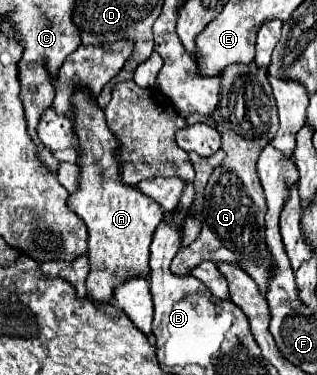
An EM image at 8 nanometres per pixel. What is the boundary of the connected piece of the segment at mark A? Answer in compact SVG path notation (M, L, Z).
M76 89L72 95L72 113L74 113L74 129L80 141L82 153L78 155L78 191L70 193L68 207L82 217L88 227L88 259L90 273L86 279L88 295L96 301L110 301L112 289L128 281L132 277L148 275L148 259L150 259L150 243L154 229L164 219L164 209L148 195L140 193L136 187L128 187L120 179L120 163L116 159L116 151L120 147L118 139L112 135L104 121L102 109L94 103L88 89Z

